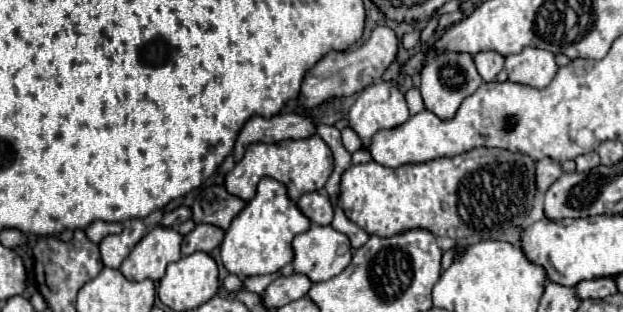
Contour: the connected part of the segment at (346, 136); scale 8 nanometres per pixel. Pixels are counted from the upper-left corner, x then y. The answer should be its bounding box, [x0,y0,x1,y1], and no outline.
[341,127,363,153]

